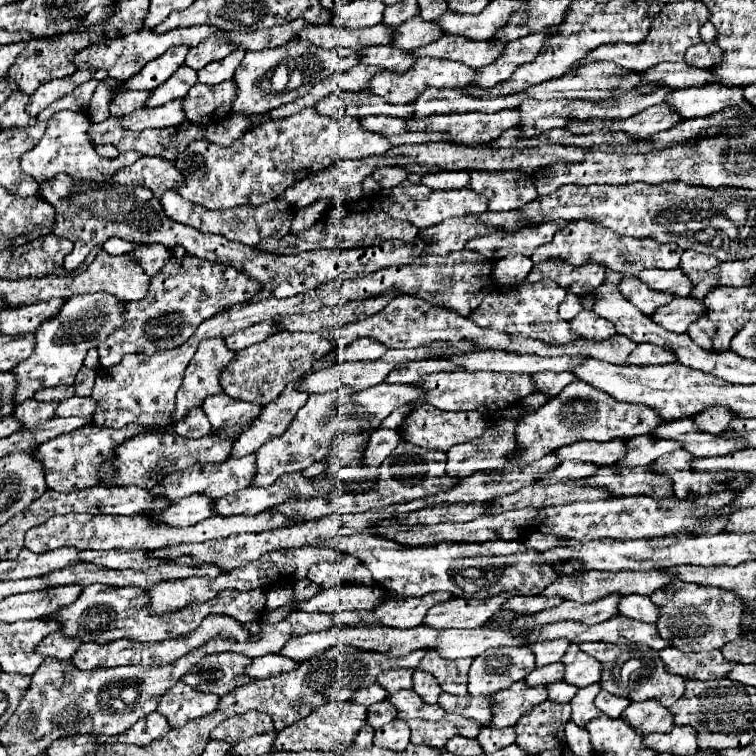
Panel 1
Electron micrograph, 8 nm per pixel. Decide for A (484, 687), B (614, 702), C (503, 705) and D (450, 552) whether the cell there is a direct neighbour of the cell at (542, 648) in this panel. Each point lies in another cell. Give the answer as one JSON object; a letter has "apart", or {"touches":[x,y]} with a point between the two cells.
{"A":{"touches":[533,655]},"B":"apart","C":"apart","D":"apart"}

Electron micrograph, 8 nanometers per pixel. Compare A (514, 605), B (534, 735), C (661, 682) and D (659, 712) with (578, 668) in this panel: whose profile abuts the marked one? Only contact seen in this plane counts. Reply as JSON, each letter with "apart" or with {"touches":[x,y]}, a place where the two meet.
{"A":"apart","B":"apart","C":{"touches":[593,658]},"D":"apart"}

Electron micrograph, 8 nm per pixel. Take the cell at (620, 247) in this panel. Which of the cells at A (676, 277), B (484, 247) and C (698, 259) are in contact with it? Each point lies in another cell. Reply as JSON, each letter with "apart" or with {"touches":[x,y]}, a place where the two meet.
{"A":{"touches":[655,268]},"B":{"touches":[550,240]},"C":{"touches":[680,258]}}

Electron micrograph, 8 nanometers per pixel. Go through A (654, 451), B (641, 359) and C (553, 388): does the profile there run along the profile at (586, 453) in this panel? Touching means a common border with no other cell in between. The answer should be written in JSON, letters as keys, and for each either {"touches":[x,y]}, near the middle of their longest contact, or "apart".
{"A":{"touches":[624,454]},"B":"apart","C":"apart"}

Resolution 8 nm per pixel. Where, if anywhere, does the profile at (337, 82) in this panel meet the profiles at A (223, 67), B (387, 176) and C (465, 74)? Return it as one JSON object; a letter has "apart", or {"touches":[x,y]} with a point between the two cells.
{"A":"apart","B":"apart","C":{"touches":[371,78]}}

